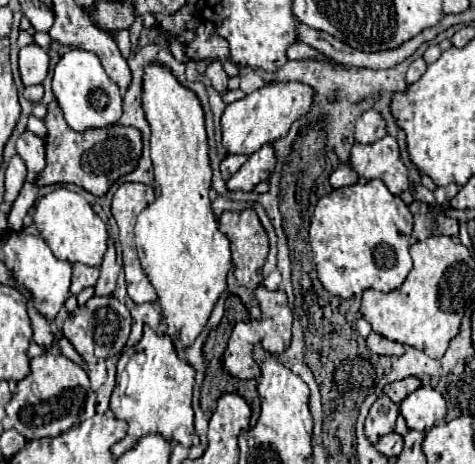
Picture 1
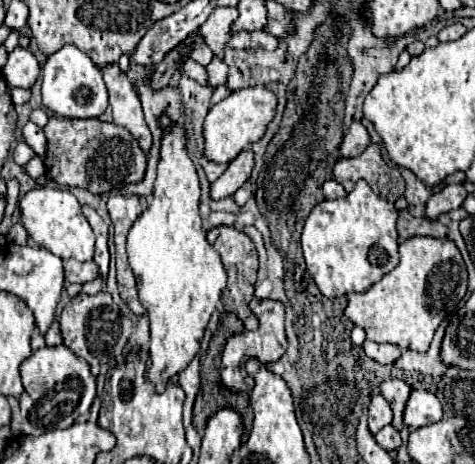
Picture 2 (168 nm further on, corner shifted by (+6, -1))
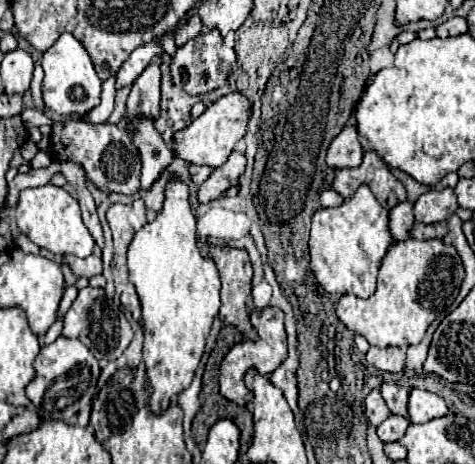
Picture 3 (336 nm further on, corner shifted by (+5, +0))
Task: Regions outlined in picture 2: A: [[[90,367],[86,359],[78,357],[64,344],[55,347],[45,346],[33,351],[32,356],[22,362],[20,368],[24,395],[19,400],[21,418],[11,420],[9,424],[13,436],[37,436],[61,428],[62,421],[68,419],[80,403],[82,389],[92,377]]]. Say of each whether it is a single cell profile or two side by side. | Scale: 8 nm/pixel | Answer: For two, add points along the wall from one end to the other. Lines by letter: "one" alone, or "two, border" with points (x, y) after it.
A: one

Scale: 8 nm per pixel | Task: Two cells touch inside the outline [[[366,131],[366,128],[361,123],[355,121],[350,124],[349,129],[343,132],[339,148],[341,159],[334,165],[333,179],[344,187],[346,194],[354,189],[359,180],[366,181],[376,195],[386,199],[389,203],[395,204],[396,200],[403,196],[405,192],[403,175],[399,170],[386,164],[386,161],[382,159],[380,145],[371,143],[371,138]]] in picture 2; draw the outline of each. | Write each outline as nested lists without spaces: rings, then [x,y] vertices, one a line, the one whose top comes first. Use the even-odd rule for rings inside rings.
[[[358,121],[350,124],[349,129],[343,132],[342,142],[340,142],[339,154],[341,158],[358,157],[368,145],[371,145],[371,138],[366,131],[366,128]]]
[[[371,143],[358,157],[337,161],[333,179],[340,183],[346,194],[354,189],[359,180],[366,181],[376,195],[395,204],[405,192],[403,175],[382,159],[380,145]]]

